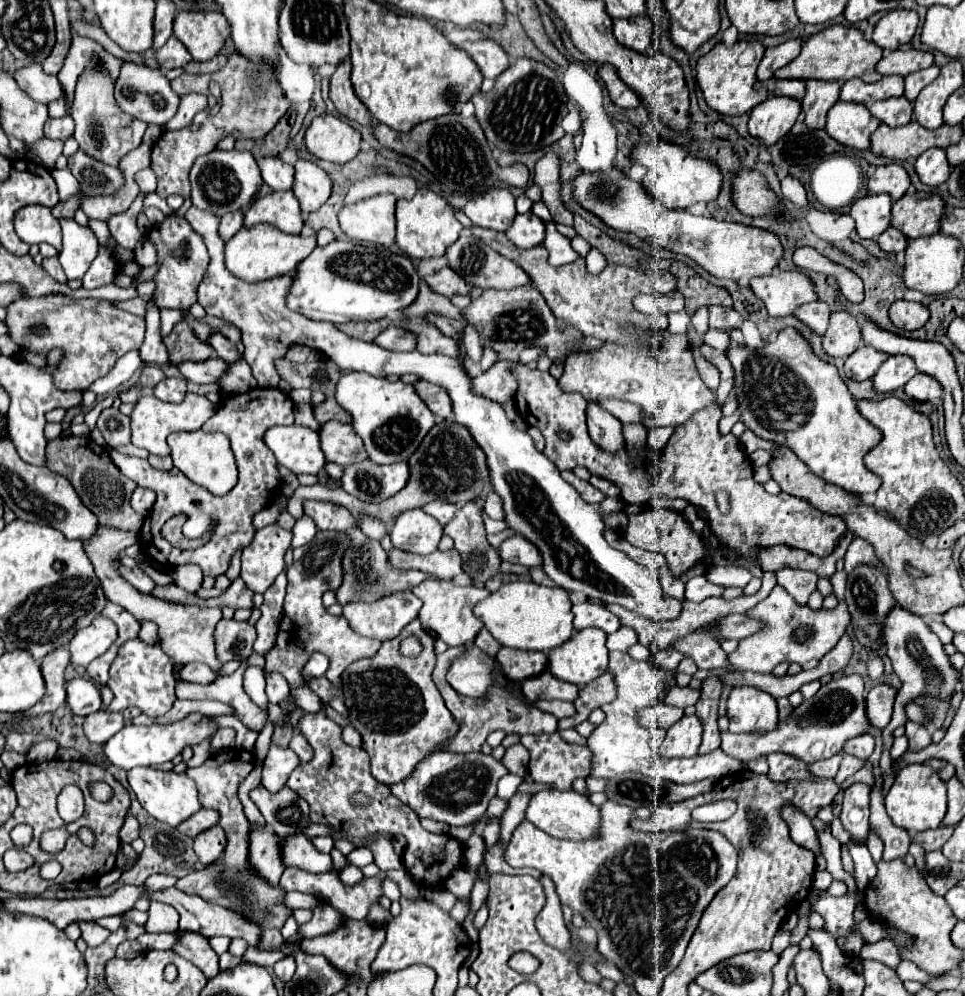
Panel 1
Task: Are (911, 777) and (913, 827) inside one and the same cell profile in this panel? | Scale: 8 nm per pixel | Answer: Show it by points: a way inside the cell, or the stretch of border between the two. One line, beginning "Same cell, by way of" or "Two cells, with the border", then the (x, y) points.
Same cell, by way of (918, 813)

